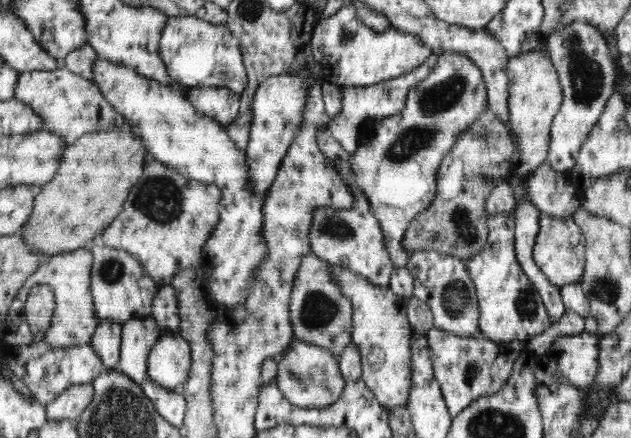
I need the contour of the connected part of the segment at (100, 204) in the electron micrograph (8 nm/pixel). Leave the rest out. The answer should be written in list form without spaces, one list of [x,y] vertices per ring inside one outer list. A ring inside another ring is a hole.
[[[128,125],[107,132],[89,132],[73,144],[67,145],[53,181],[44,184],[33,200],[33,211],[21,232],[23,243],[37,254],[46,254],[47,258],[87,246],[95,236],[103,234],[105,228],[108,228],[113,219],[123,211],[131,188],[143,176],[147,159],[149,156],[143,143],[134,136]]]

